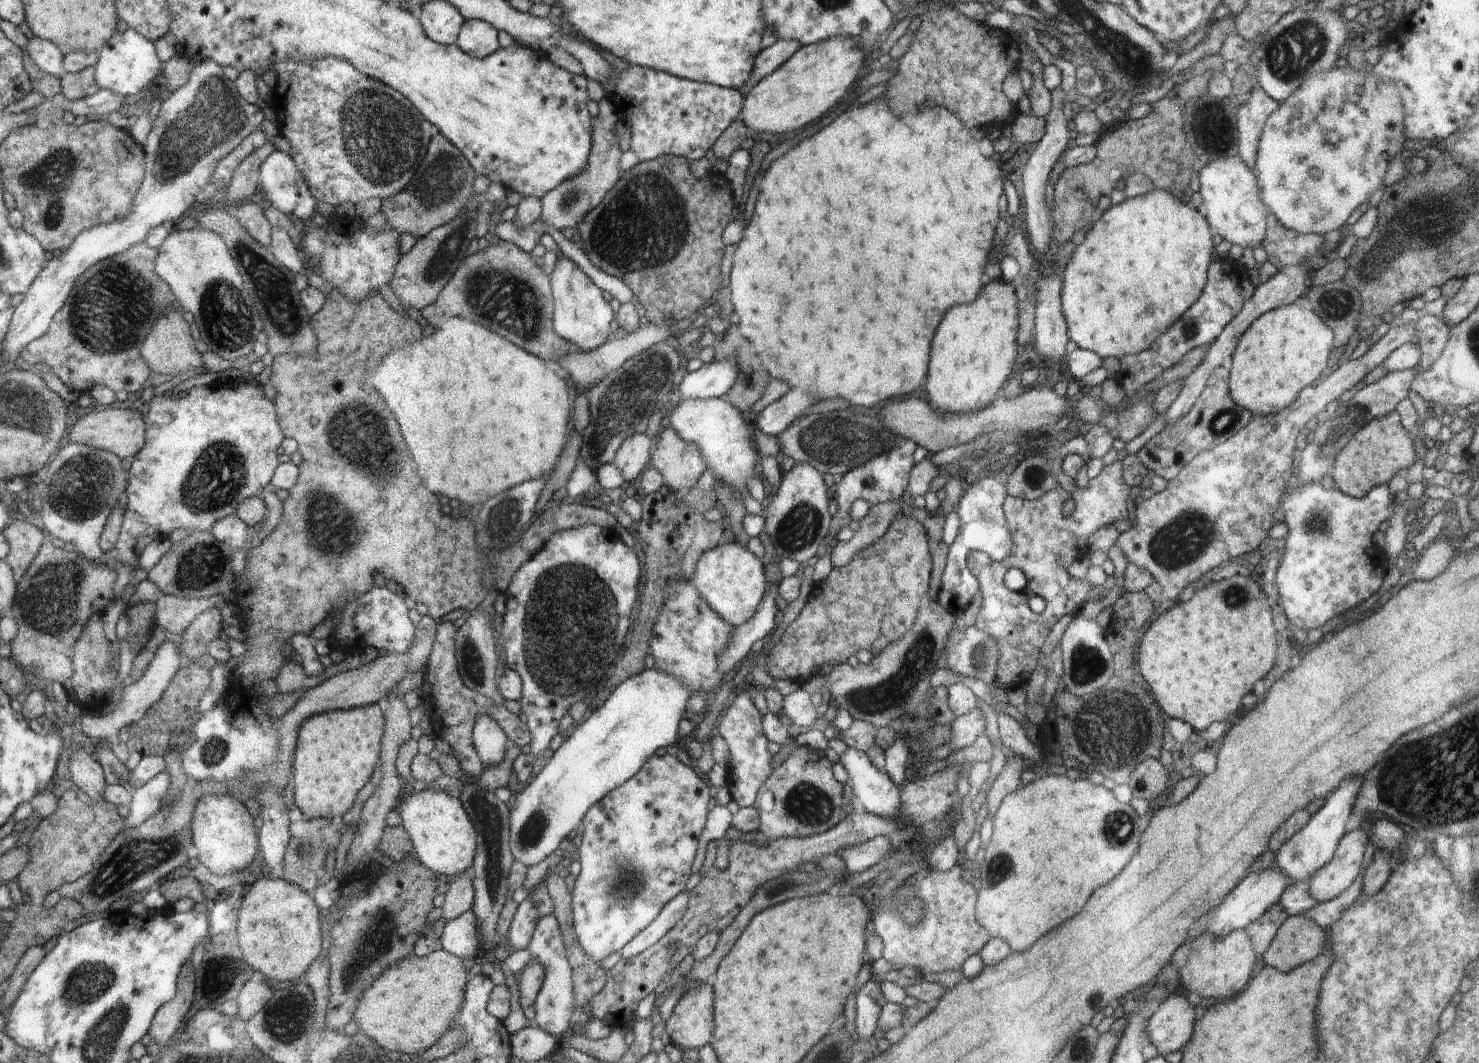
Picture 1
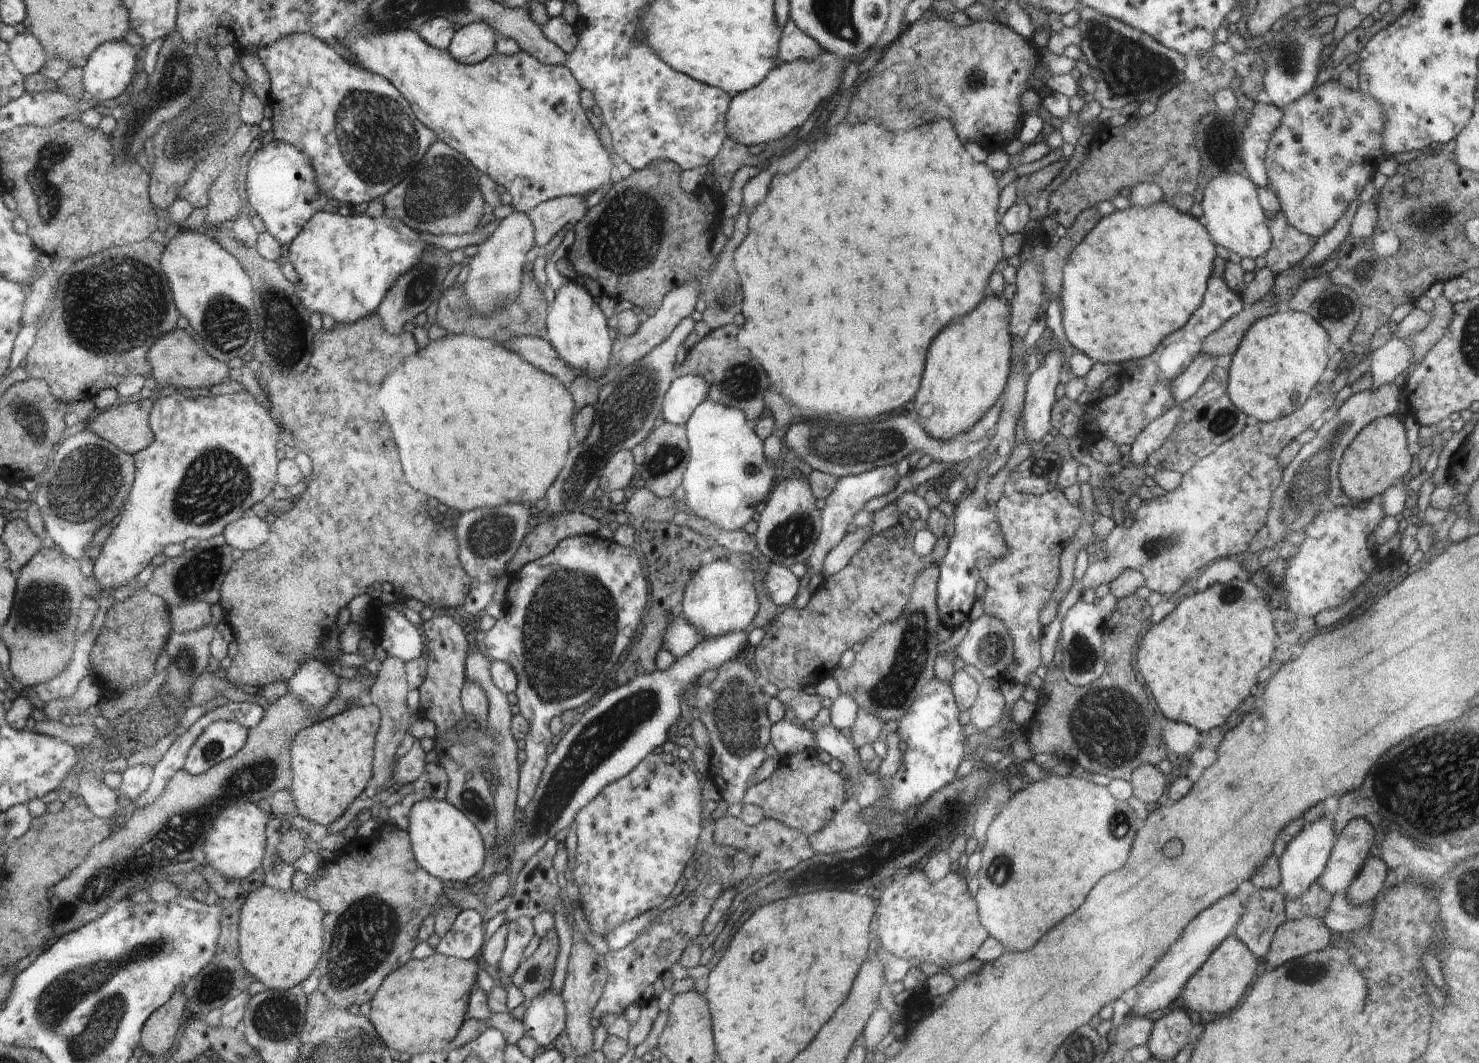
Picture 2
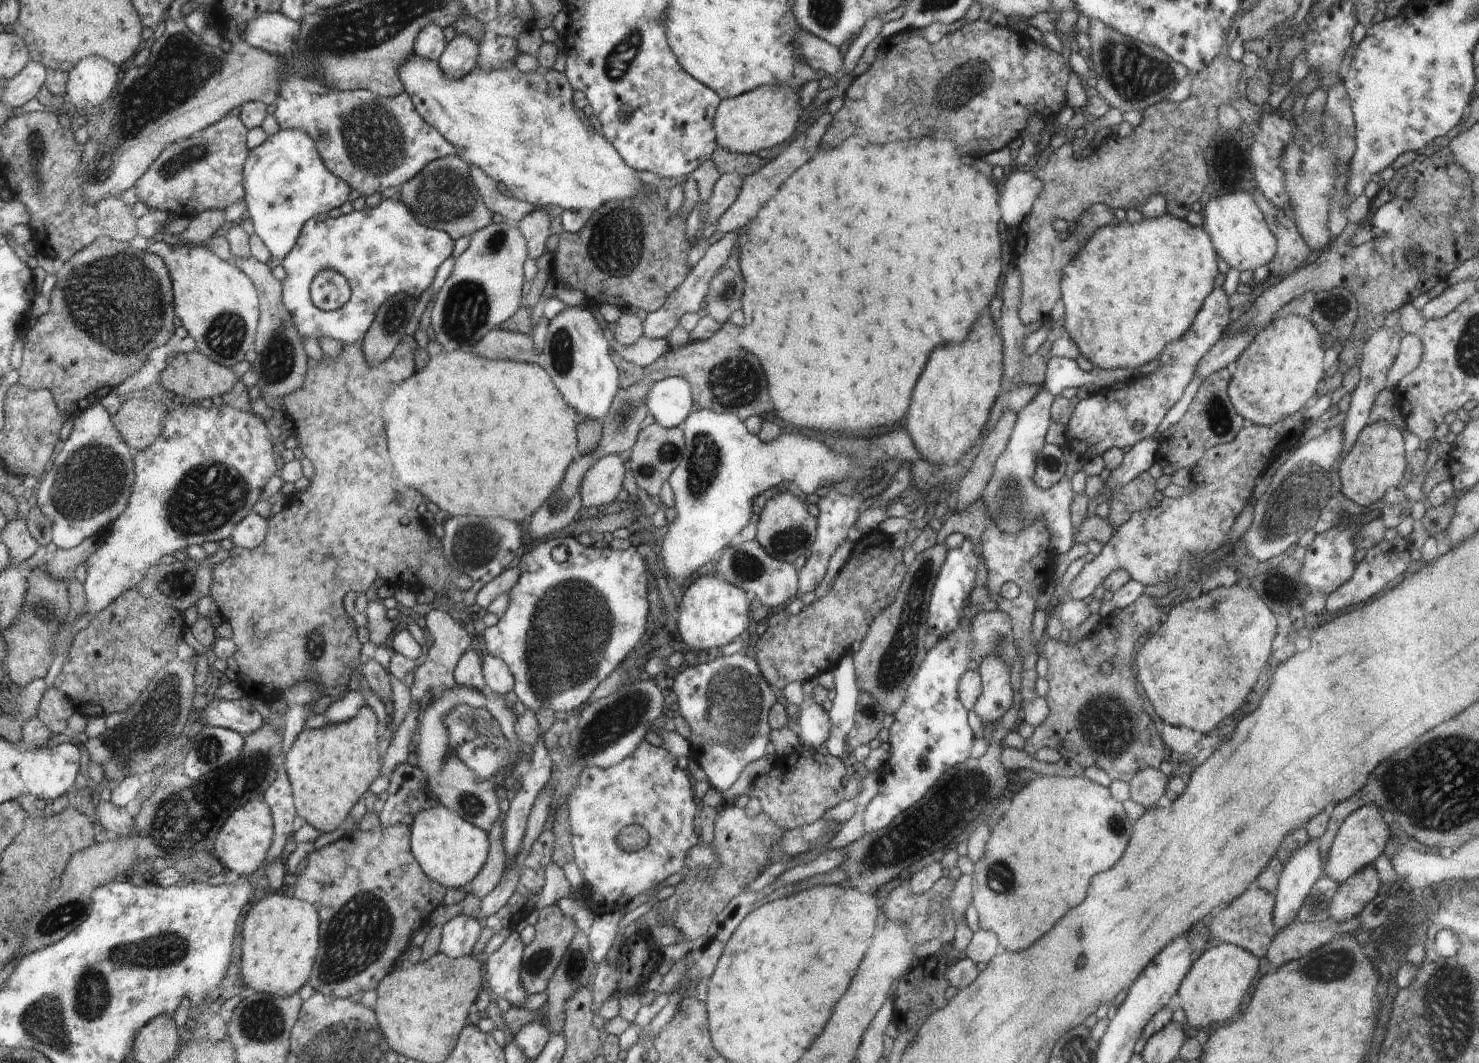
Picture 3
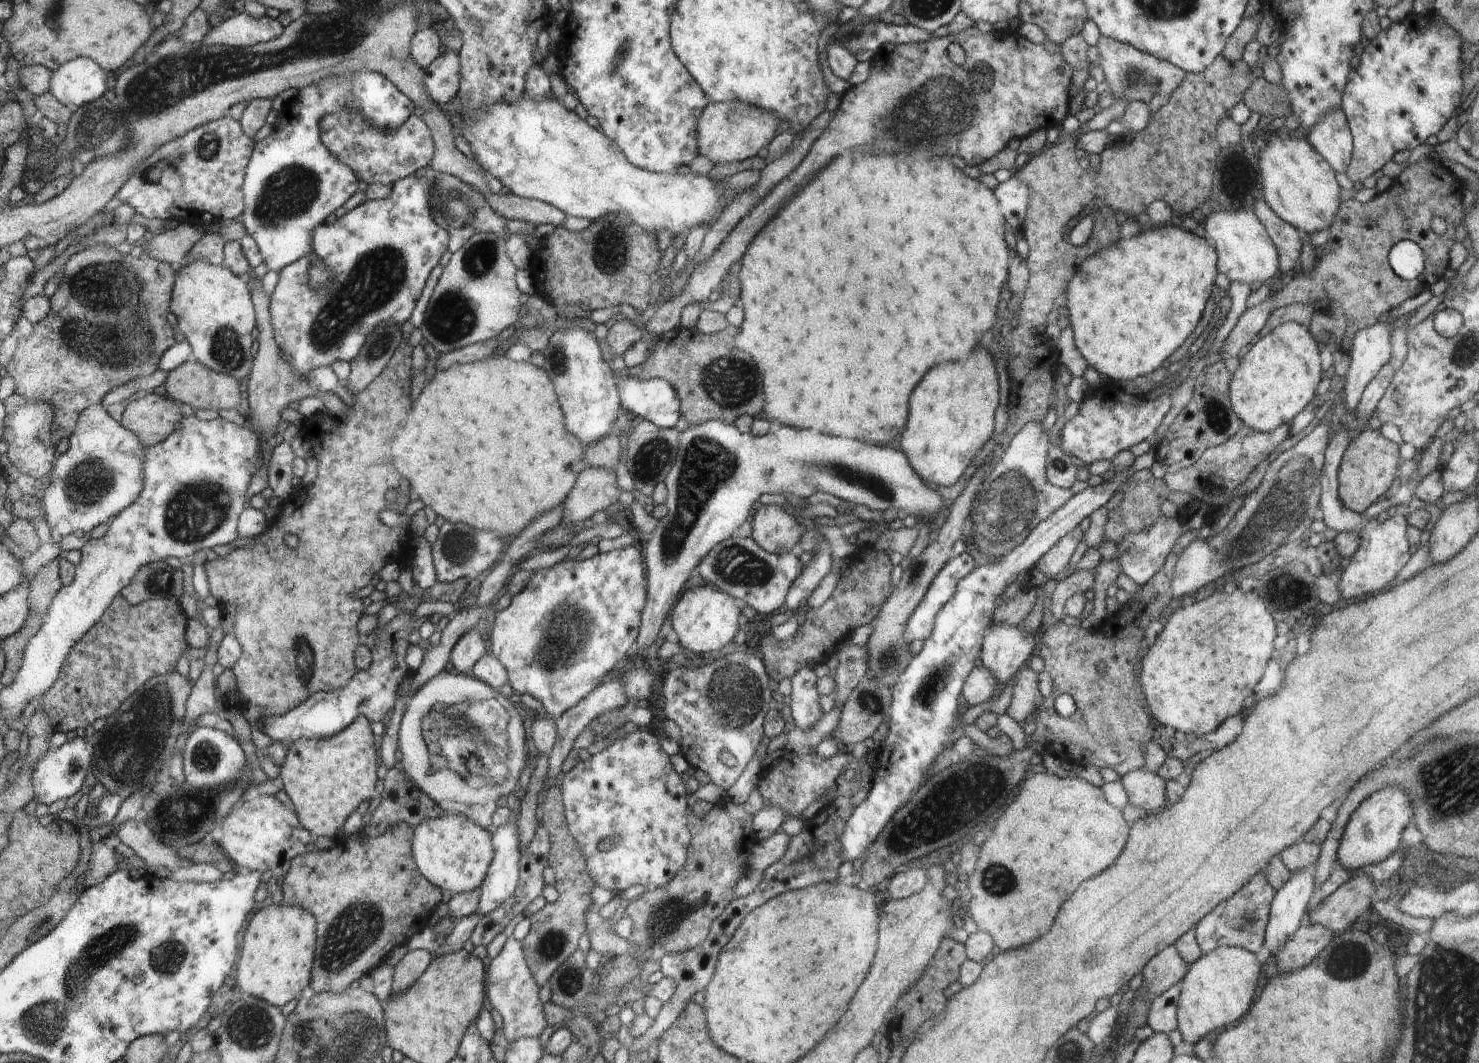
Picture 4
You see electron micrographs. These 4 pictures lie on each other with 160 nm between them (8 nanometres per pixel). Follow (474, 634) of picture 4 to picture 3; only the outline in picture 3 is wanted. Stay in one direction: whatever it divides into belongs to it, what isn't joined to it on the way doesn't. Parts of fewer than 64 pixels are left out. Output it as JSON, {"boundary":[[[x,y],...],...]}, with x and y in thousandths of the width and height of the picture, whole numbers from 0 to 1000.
{"boundary":[[[319,611],[315,612],[310,622],[308,640],[310,646],[316,646],[325,650],[327,655],[335,657],[335,652],[329,643],[325,622]]]}

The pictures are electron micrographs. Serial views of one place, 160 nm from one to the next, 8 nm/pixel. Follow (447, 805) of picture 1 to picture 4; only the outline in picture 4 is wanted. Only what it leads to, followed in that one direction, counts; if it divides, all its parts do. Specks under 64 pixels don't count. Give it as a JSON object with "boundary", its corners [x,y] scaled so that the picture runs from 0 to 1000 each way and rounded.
{"boundary":[[[313,767],[287,771],[281,780],[279,806],[288,828],[299,835],[303,842],[312,841],[325,834],[335,805],[331,781]]]}

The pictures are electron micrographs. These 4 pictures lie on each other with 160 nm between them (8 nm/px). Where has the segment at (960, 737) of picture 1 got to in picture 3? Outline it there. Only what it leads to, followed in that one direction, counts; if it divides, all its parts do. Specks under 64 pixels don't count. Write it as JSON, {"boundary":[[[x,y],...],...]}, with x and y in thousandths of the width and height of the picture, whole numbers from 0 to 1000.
{"boundary":[[[667,618],[662,620],[664,650],[659,670],[665,679],[676,677],[684,664],[686,652],[683,644],[684,624],[680,620]]]}

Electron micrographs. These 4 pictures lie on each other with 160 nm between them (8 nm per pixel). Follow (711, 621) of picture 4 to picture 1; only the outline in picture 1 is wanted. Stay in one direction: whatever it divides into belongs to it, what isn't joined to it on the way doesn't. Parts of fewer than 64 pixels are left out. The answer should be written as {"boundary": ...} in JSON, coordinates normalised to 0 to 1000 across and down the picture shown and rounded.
{"boundary":[[[489,509],[479,516],[471,531],[469,548],[475,563],[487,579],[497,590],[506,586],[512,576],[517,563],[517,538],[515,529],[506,515],[499,509]]]}

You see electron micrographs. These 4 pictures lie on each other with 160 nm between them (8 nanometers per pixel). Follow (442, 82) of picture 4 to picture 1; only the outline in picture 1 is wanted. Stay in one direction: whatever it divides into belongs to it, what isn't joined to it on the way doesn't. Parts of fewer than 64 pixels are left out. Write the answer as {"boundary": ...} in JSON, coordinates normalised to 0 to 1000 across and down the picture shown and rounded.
{"boundary":[[[317,18],[310,33],[310,42],[320,54],[327,55],[338,45],[337,29],[325,18]]]}

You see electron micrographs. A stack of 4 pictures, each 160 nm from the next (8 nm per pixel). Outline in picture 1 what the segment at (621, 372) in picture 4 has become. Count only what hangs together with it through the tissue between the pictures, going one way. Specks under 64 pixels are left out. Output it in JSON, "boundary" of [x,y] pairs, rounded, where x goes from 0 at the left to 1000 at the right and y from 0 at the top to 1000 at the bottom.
{"boundary":[[[496,335],[482,338],[476,341],[473,348],[464,350],[459,361],[461,375],[488,374],[495,365],[500,347]]]}

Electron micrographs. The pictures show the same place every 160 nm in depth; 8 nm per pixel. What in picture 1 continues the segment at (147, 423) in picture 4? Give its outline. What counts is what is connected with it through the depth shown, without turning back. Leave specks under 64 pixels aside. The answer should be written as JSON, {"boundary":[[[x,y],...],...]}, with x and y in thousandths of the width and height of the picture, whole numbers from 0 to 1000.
{"boundary":[[[76,384],[66,386],[55,391],[49,393],[47,402],[47,410],[45,417],[51,417],[53,419],[59,419],[66,422],[77,426],[83,432],[89,433],[93,424],[98,420],[98,406],[99,399],[96,393],[96,389],[93,386],[78,386]]]}

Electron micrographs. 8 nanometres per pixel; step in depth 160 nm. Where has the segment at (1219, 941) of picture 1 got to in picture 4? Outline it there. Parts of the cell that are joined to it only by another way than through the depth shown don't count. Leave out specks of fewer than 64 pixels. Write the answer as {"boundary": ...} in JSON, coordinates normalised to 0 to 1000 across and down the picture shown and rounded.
{"boundary":[[[840,891],[821,892],[807,905],[798,925],[796,967],[799,977],[807,983],[813,975],[838,960],[847,946],[853,910],[849,898]]]}

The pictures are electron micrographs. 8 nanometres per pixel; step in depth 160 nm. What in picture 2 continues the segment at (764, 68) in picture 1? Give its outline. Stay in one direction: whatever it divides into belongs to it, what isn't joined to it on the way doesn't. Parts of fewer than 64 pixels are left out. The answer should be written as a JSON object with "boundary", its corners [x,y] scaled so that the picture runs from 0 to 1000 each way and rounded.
{"boundary":[[[533,17],[529,28],[529,36],[527,40],[526,60],[538,56],[550,57],[556,50],[558,50],[556,43],[548,36],[544,29],[542,29]]]}

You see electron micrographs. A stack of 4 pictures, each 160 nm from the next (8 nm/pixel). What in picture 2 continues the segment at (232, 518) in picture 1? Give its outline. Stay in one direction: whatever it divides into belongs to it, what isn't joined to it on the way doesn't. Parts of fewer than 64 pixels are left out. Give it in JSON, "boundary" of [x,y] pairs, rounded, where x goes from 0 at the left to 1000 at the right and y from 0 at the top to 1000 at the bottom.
{"boundary":[[[170,479],[151,499],[151,508],[161,517],[172,517],[181,508],[181,492]]]}

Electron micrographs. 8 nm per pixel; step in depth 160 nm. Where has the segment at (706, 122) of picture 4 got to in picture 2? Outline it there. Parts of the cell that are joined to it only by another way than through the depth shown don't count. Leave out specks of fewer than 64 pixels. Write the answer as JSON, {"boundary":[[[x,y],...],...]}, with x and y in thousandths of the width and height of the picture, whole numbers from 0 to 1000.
{"boundary":[[[558,49],[550,57],[538,56],[526,60],[511,82],[496,90],[491,108],[492,130],[507,138],[526,132],[537,120],[541,120],[550,102],[562,91],[561,88],[567,81],[568,68],[571,60],[573,63],[573,58],[575,56],[572,54]]]}

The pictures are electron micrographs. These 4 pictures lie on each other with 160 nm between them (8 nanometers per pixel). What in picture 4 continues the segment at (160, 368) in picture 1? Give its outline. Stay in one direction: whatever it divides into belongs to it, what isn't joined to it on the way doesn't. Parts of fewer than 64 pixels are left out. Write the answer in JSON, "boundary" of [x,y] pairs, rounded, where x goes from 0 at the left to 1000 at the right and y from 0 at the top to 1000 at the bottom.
{"boundary":[[[130,338],[114,350],[111,362],[113,367],[112,373],[115,375],[122,380],[124,378],[128,380],[130,385],[146,386],[152,392],[155,387],[160,386],[160,382],[162,378],[162,365],[157,354],[144,350],[143,347],[141,347]]]}

